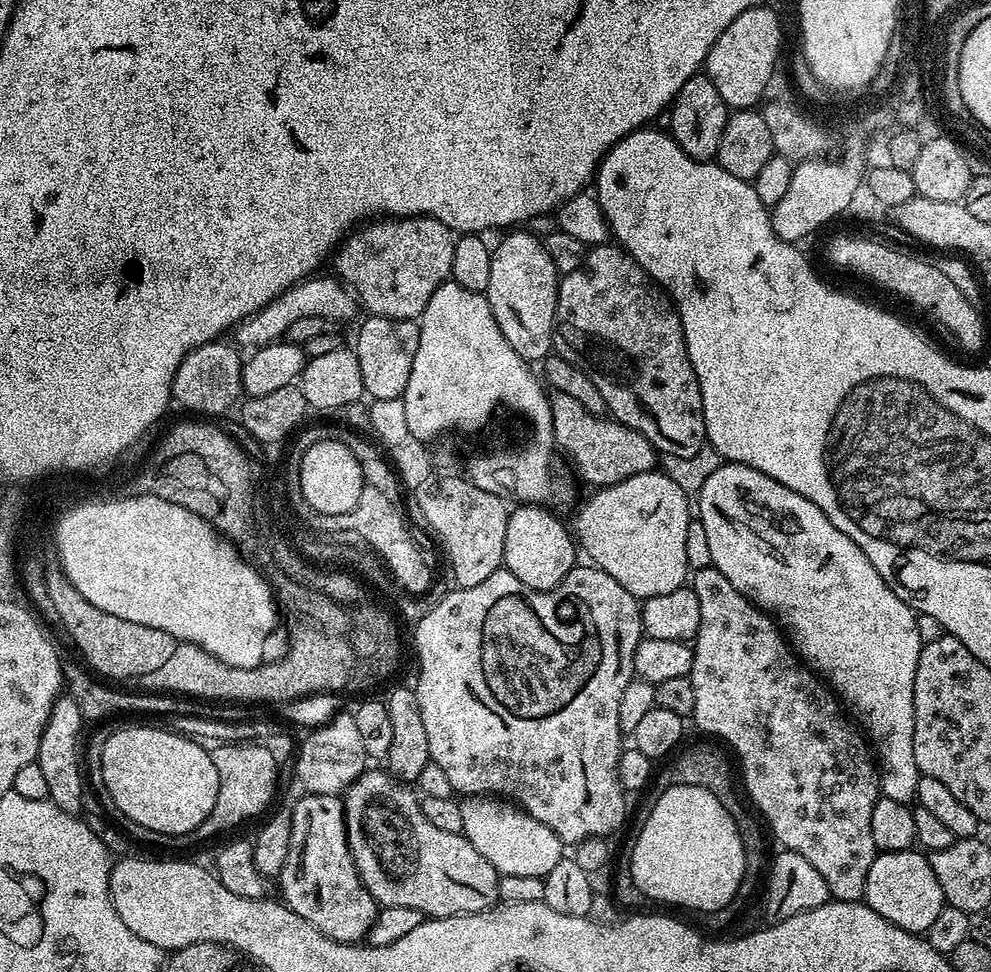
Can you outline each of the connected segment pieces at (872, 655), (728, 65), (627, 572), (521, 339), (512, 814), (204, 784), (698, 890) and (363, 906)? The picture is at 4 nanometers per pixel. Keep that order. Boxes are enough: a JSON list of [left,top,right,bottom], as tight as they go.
[[698,462,922,805],[706,6,784,110],[574,470,690,601],[486,230,560,362],[460,796,562,876],[101,728,218,834],[630,784,744,914],[278,794,378,944]]

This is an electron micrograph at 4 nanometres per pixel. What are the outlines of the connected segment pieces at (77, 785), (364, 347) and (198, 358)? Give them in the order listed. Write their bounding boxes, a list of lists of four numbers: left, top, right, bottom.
[[35,694,86,814],[354,315,420,400],[172,340,243,416]]

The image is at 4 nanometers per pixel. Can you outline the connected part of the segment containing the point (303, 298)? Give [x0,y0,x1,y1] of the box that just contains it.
[234,275,358,350]

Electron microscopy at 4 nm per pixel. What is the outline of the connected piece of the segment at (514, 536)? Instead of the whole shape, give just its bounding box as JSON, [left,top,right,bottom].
[503,503,578,592]

